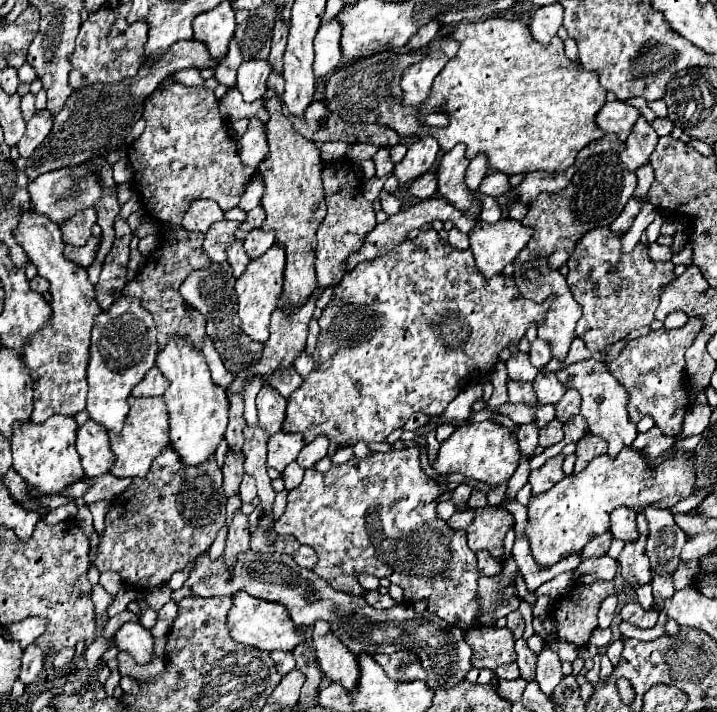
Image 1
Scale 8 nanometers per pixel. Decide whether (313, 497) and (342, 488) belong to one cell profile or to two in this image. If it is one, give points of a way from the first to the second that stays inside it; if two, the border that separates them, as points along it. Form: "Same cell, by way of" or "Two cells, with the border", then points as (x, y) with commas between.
Same cell, by way of (330, 492)

